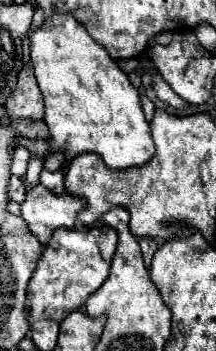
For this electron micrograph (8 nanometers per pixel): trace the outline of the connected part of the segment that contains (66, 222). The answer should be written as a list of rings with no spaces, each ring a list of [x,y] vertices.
[[[36,185],[28,187],[20,215],[28,223],[30,231],[46,245],[56,229],[60,227],[72,229],[78,213],[84,207],[86,201],[82,197],[70,193],[54,195],[50,189]]]

